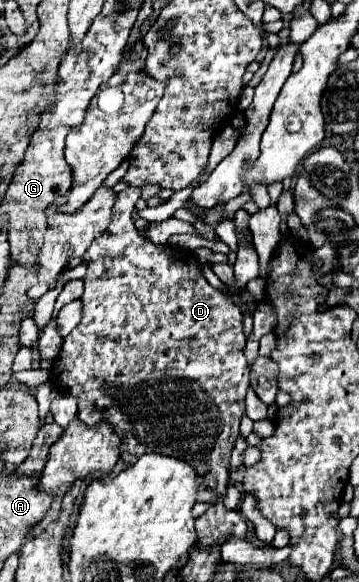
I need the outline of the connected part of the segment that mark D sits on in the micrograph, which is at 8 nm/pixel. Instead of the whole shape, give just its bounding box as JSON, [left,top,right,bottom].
[51,187,249,495]

